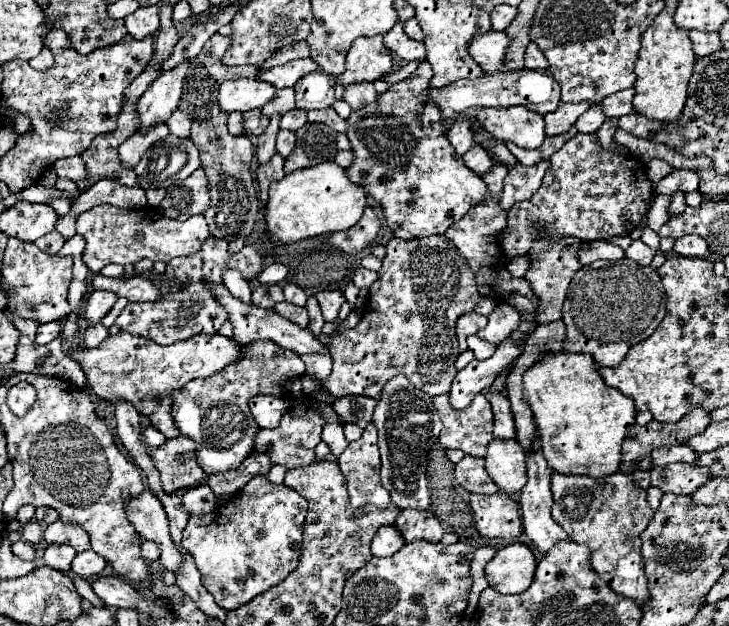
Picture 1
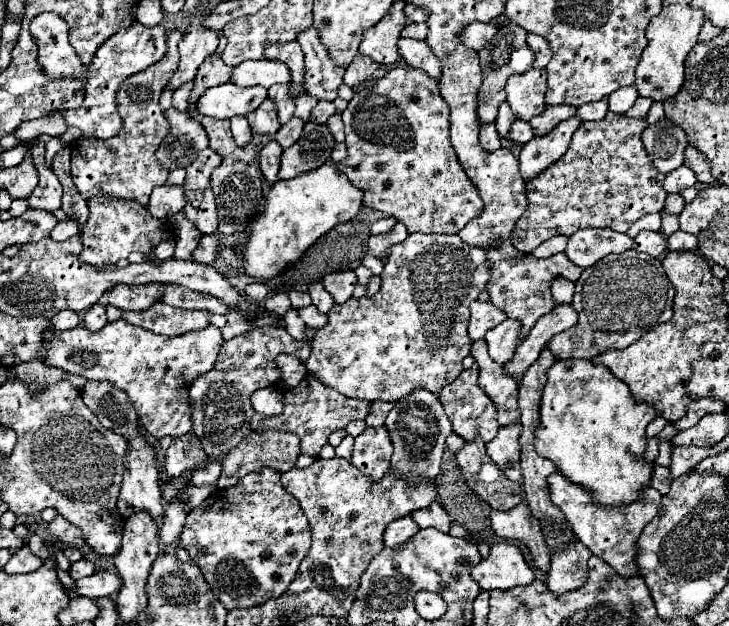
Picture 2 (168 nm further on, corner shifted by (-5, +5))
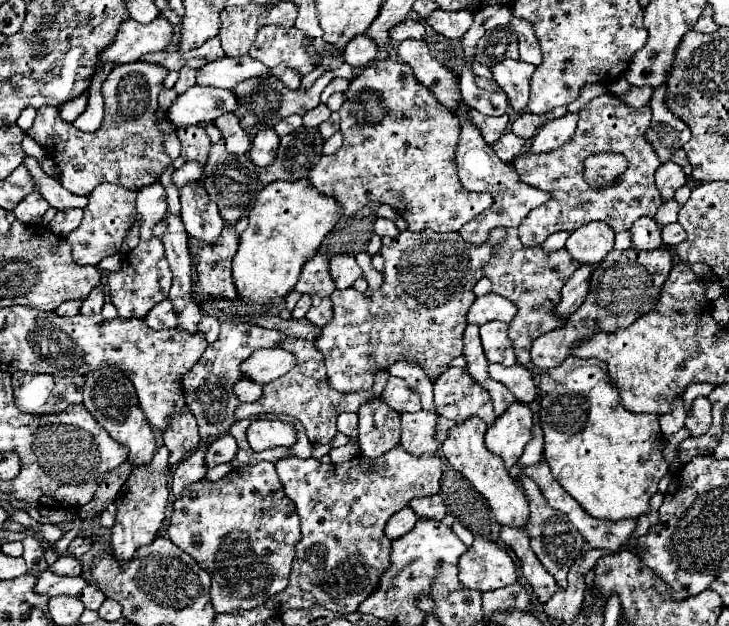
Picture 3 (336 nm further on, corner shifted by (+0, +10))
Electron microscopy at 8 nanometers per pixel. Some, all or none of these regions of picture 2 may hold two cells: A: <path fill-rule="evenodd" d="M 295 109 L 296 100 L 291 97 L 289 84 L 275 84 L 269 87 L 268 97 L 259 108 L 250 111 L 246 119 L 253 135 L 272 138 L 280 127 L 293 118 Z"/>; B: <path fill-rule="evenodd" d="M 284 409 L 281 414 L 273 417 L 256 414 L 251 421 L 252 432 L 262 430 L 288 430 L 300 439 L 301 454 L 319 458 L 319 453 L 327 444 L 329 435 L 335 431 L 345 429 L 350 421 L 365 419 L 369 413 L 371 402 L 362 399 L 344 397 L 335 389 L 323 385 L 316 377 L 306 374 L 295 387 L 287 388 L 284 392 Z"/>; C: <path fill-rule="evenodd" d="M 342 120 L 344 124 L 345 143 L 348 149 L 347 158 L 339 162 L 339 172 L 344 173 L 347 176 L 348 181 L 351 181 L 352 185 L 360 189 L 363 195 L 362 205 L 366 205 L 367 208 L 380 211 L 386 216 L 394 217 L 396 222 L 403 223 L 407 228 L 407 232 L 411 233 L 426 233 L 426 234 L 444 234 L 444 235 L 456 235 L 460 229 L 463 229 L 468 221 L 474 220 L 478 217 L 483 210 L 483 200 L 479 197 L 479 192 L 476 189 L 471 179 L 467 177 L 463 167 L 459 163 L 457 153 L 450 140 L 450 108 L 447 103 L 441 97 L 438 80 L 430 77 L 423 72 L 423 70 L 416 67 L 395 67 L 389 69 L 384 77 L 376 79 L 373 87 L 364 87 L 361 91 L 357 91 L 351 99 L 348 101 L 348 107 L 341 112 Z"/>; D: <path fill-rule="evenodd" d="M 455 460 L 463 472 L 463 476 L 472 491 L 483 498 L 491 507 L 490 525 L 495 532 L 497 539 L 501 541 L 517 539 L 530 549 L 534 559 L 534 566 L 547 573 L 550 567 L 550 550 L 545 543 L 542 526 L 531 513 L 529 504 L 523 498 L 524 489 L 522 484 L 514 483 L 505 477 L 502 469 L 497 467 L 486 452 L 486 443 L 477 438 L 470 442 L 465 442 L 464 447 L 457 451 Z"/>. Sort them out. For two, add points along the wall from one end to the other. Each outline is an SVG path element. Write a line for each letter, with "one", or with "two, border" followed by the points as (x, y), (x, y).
A: two, border (268, 97), (274, 105), (278, 121), (282, 125)
B: one
C: one
D: two, border (524, 501), (518, 502), (513, 507), (506, 509), (491, 508)

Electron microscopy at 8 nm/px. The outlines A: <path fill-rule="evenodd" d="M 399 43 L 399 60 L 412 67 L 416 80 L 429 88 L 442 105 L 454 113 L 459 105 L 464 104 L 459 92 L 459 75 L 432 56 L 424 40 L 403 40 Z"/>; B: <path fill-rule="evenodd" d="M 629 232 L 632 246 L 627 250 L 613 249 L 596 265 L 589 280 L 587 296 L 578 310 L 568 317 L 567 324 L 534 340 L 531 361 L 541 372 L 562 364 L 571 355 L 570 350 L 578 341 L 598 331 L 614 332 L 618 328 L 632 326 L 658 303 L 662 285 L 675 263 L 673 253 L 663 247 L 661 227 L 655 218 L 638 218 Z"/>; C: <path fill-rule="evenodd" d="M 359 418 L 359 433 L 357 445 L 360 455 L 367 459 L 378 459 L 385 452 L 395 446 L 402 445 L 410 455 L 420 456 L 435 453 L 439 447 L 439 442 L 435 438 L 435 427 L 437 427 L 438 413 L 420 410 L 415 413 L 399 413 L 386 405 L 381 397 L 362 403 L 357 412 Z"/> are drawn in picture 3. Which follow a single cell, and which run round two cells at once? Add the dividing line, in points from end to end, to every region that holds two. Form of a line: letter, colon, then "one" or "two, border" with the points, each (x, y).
A: one
B: two, border (662, 247), (658, 246), (647, 250), (631, 248)
C: two, border (399, 413), (400, 429), (399, 444)

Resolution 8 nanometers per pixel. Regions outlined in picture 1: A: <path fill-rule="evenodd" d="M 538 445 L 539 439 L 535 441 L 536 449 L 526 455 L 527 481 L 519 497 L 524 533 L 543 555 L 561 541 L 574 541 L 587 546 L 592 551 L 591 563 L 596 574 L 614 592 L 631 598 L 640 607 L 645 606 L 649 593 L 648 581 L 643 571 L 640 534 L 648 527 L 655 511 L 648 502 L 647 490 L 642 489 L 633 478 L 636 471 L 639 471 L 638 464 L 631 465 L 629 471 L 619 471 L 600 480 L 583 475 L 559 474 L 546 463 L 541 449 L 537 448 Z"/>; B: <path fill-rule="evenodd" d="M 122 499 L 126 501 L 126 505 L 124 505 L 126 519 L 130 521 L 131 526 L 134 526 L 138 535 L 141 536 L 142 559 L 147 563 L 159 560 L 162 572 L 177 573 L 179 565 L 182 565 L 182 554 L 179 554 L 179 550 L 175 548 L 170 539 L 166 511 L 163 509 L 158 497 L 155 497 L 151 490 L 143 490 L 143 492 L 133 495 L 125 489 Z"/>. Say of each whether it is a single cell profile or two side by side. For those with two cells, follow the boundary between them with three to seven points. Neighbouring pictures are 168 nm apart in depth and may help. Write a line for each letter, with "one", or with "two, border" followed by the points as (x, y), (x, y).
A: two, border (553, 471), (550, 477), (550, 492), (553, 502), (550, 514), (570, 540)
B: two, border (141, 539), (152, 539), (158, 545), (160, 550), (159, 559)

